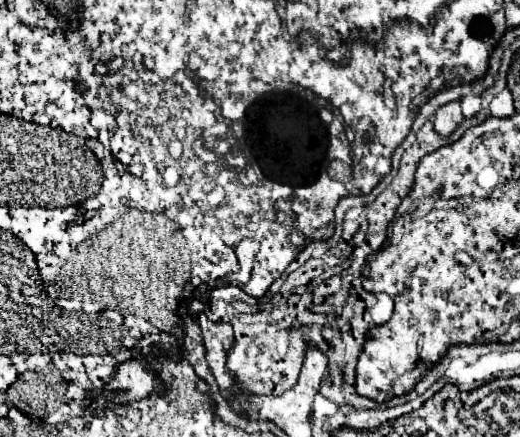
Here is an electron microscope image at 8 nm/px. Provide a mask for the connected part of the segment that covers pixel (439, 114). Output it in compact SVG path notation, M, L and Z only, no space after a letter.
M452 101L444 107L440 107L434 115L434 131L440 135L440 137L450 137L456 127L462 123L462 111L460 111L460 101Z

